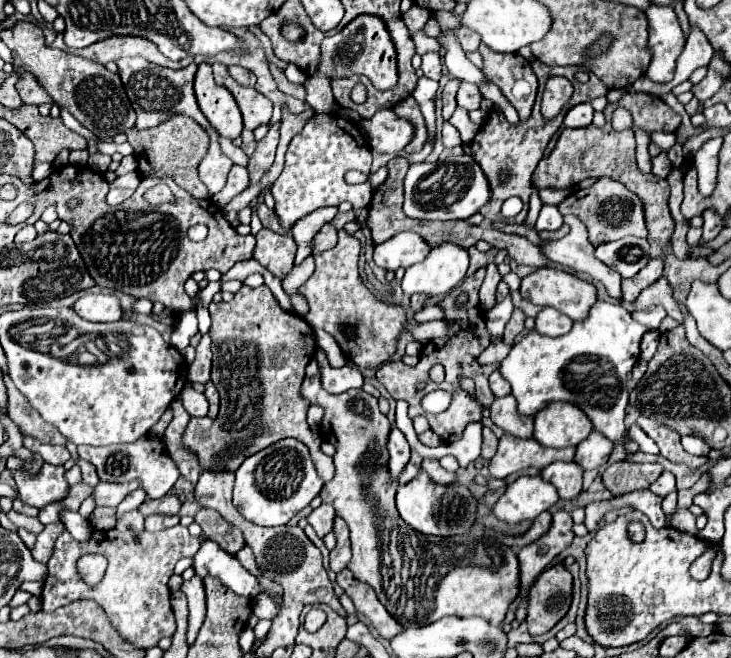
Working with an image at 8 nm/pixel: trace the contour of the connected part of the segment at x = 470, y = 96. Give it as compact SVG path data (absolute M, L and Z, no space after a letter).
M462 83L458 89L458 105L472 111L478 109L480 103L482 103L482 95L478 87L474 87L474 83Z

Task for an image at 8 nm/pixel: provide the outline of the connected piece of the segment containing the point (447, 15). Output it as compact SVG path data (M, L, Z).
M438 11L432 14L432 17L439 23L442 29L454 30L460 25L461 16L455 14L453 11Z

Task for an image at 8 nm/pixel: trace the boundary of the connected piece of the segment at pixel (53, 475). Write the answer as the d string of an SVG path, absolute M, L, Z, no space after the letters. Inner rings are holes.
M46 465L38 479L24 479L22 475L16 475L14 479L20 491L20 499L36 509L46 507L46 503L64 499L64 495L70 493L70 485L64 477L64 467Z

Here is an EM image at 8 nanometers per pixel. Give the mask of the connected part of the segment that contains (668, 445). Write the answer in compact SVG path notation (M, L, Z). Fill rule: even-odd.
M640 415L640 417L638 417L638 425L642 427L642 431L644 431L648 437L652 437L652 439L656 441L656 445L660 447L662 457L666 457L668 461L684 463L684 465L688 465L692 471L698 471L702 465L708 463L708 457L696 457L696 455L686 453L686 451L682 449L678 431L672 431L672 429L666 427L664 423L658 423L656 419L650 419L650 417Z

